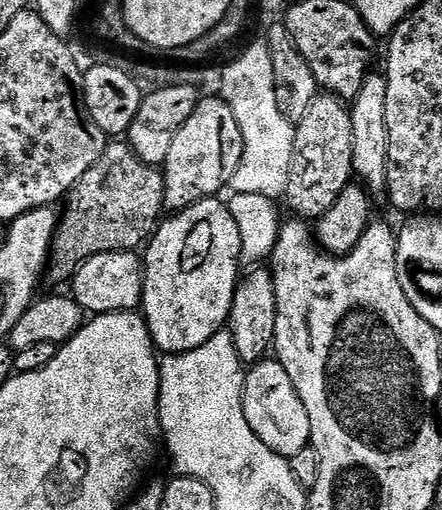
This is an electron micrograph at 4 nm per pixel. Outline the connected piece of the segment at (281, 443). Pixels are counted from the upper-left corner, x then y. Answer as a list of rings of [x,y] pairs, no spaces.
[[[276,358],[257,361],[248,369],[245,377],[245,397],[243,410],[247,414],[247,422],[251,422],[251,430],[275,454],[291,458],[299,454],[299,450],[310,447],[311,418],[283,366]]]

